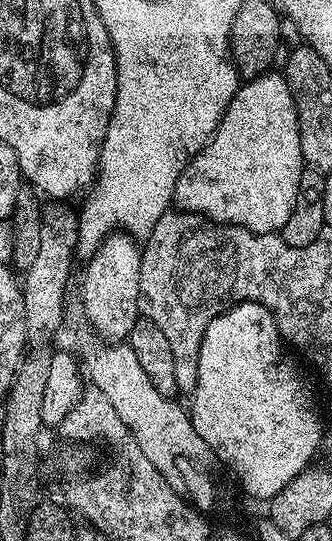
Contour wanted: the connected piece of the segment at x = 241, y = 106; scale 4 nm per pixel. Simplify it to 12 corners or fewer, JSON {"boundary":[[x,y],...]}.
{"boundary":[[280,71],[246,79],[173,191],[280,233],[303,161]]}

